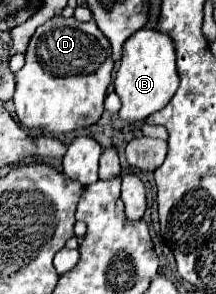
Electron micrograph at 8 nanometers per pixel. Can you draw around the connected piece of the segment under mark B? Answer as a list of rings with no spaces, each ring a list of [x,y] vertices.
[[[155,29],[135,31],[123,45],[123,57],[113,85],[123,103],[119,117],[129,123],[139,123],[141,119],[147,119],[151,113],[167,105],[179,87],[173,39],[167,33]]]

